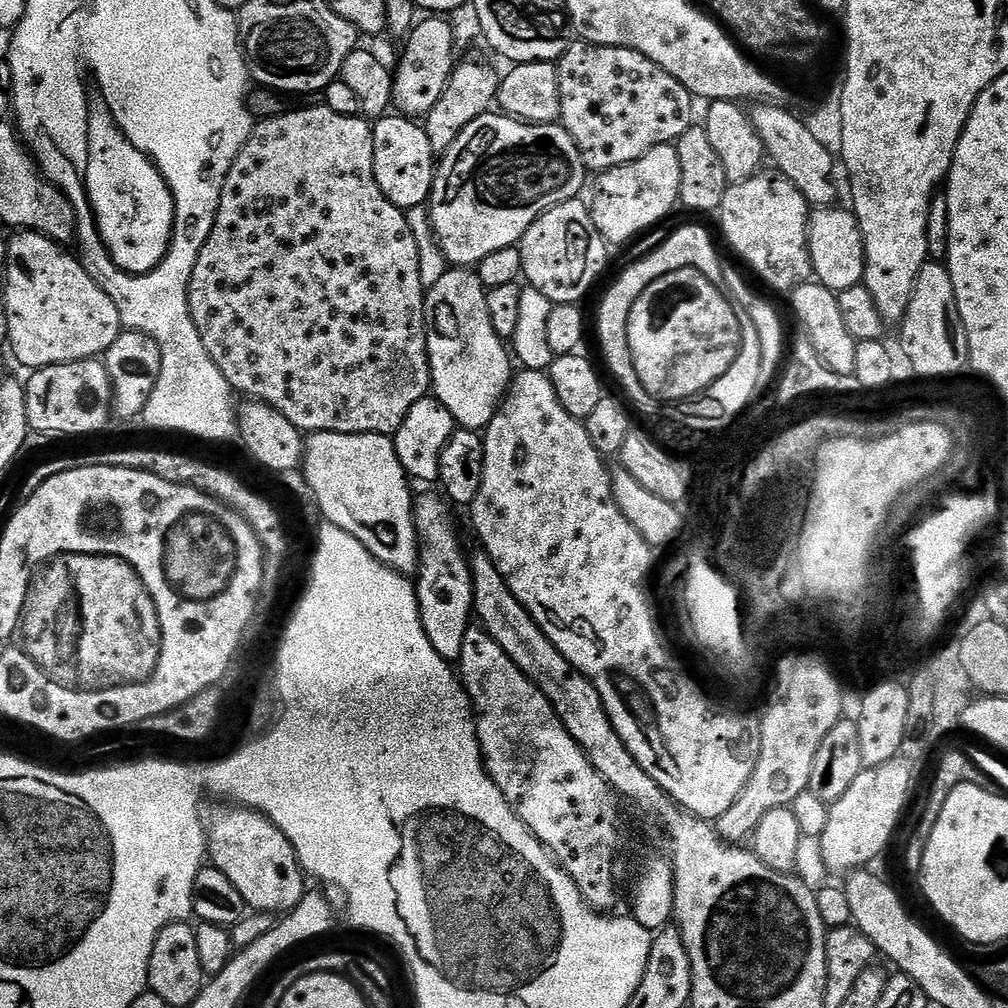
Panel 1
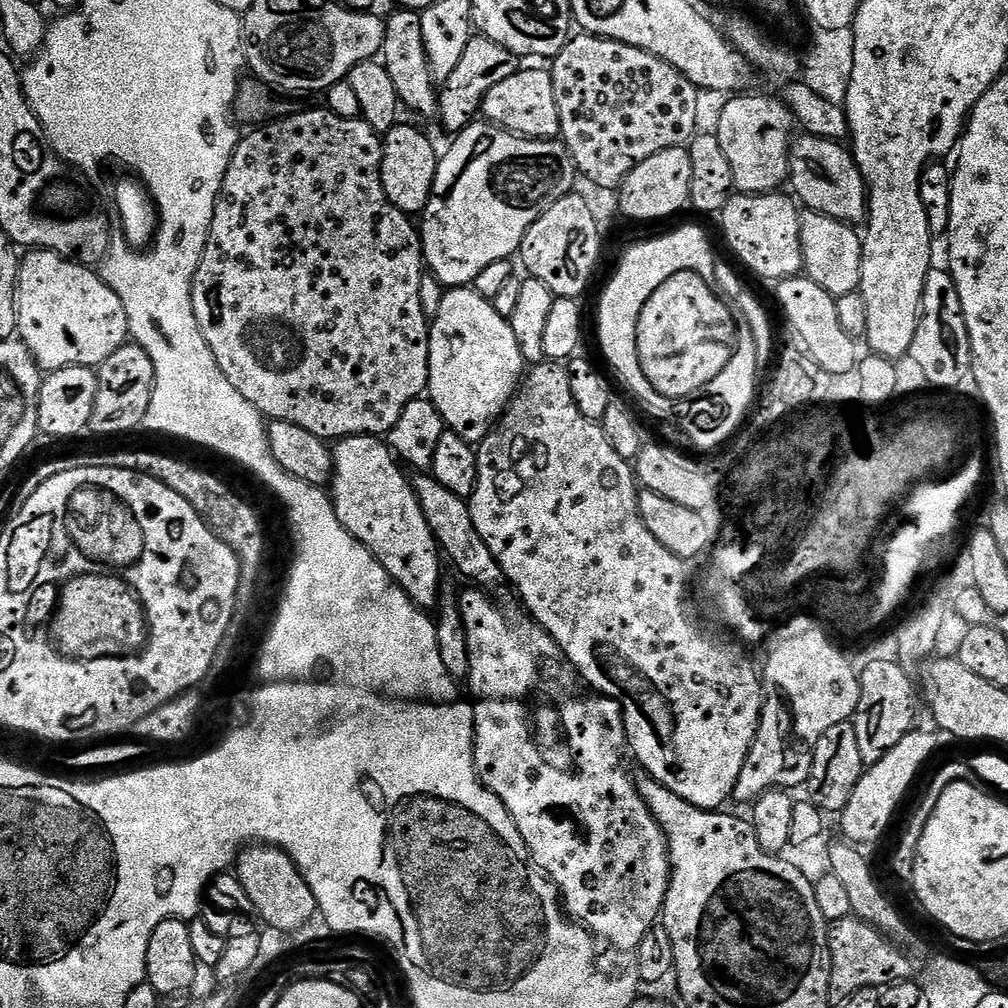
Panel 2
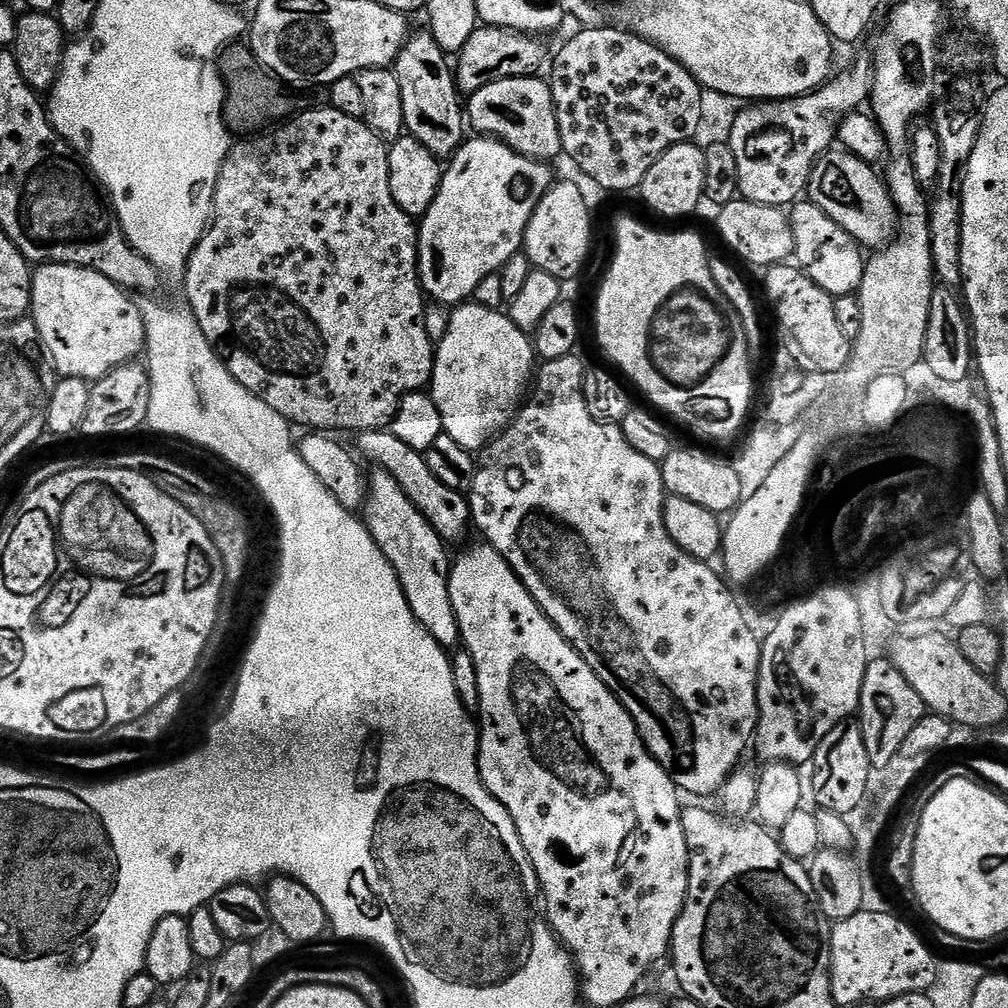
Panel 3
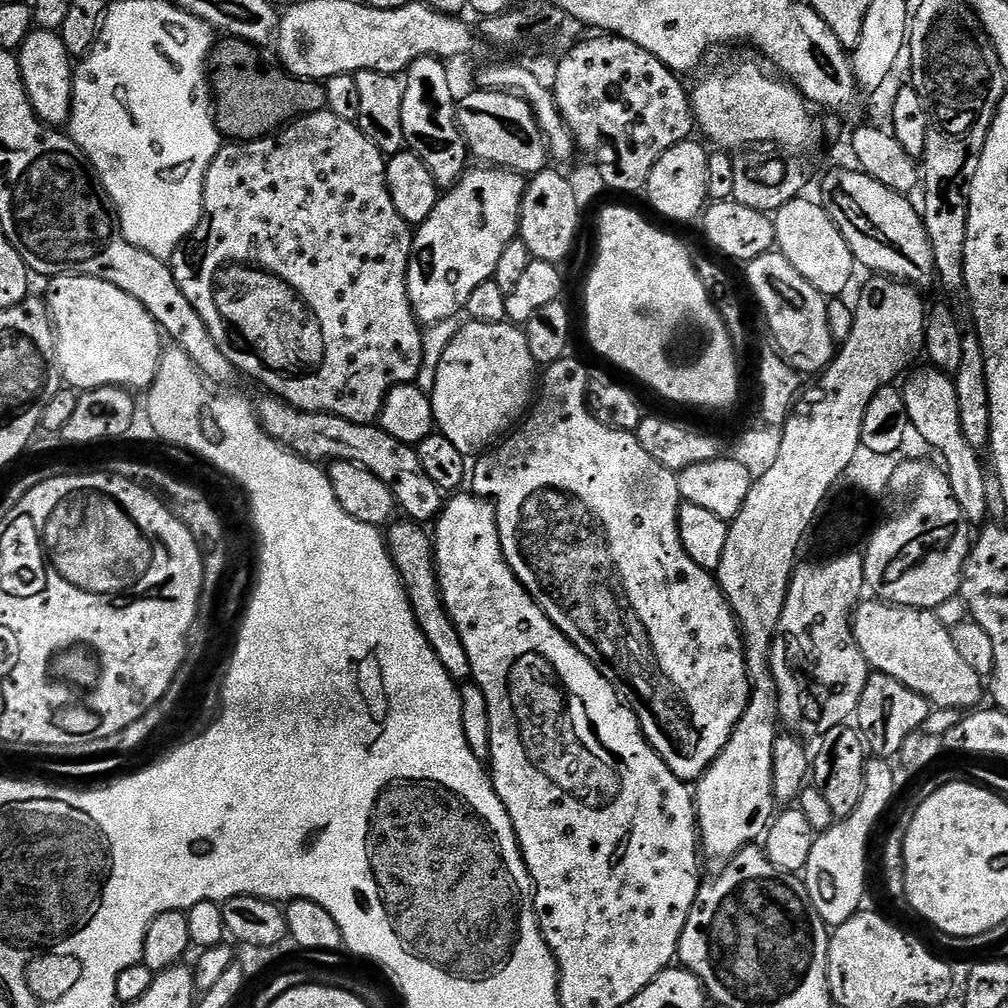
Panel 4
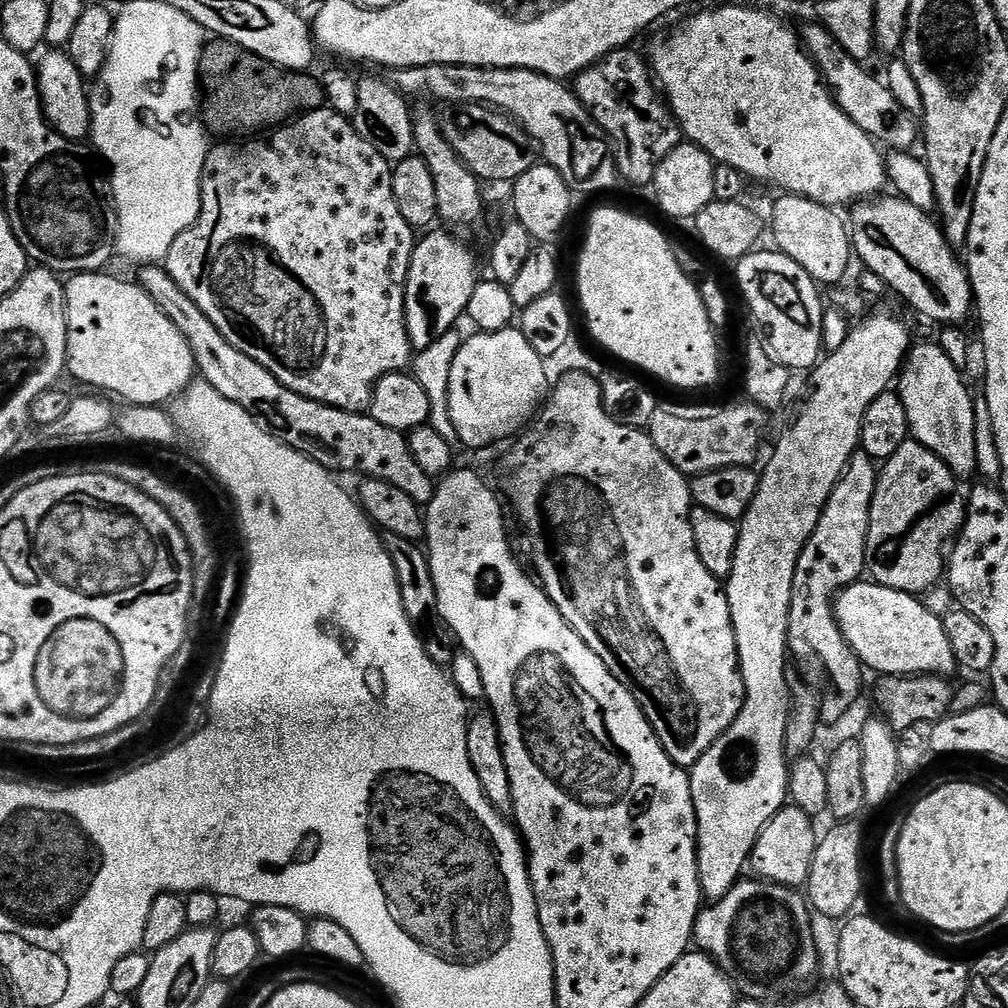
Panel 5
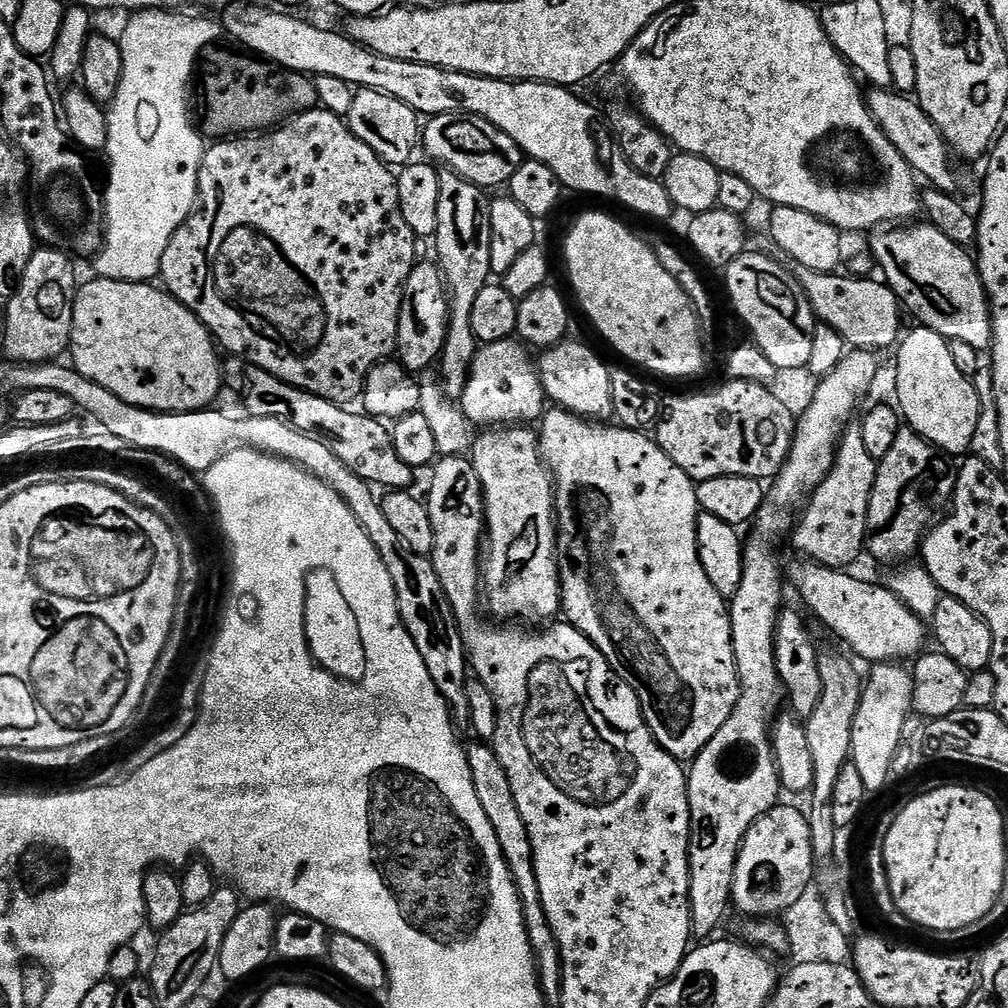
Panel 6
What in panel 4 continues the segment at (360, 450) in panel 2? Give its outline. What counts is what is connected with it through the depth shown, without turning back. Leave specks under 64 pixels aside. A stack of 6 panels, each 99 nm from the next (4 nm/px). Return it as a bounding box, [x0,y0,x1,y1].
[386,522,472,682]

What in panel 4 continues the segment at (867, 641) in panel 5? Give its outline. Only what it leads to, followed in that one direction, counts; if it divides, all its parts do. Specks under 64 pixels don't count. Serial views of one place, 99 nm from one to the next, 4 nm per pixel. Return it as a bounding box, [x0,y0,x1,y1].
[852,598,986,710]

